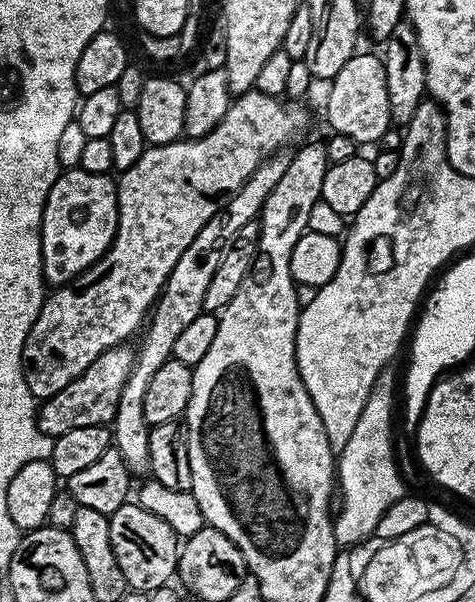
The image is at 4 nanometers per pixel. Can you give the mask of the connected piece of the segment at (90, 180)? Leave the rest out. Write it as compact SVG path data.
M79 167L76 169L66 169L58 176L55 184L51 187L51 191L47 195L47 203L43 207L43 219L41 220L41 258L43 259L43 271L45 272L45 280L50 286L60 287L68 285L74 281L83 271L87 271L93 264L102 257L111 247L111 243L117 234L117 181L110 174L91 175L91 171L83 171Z

